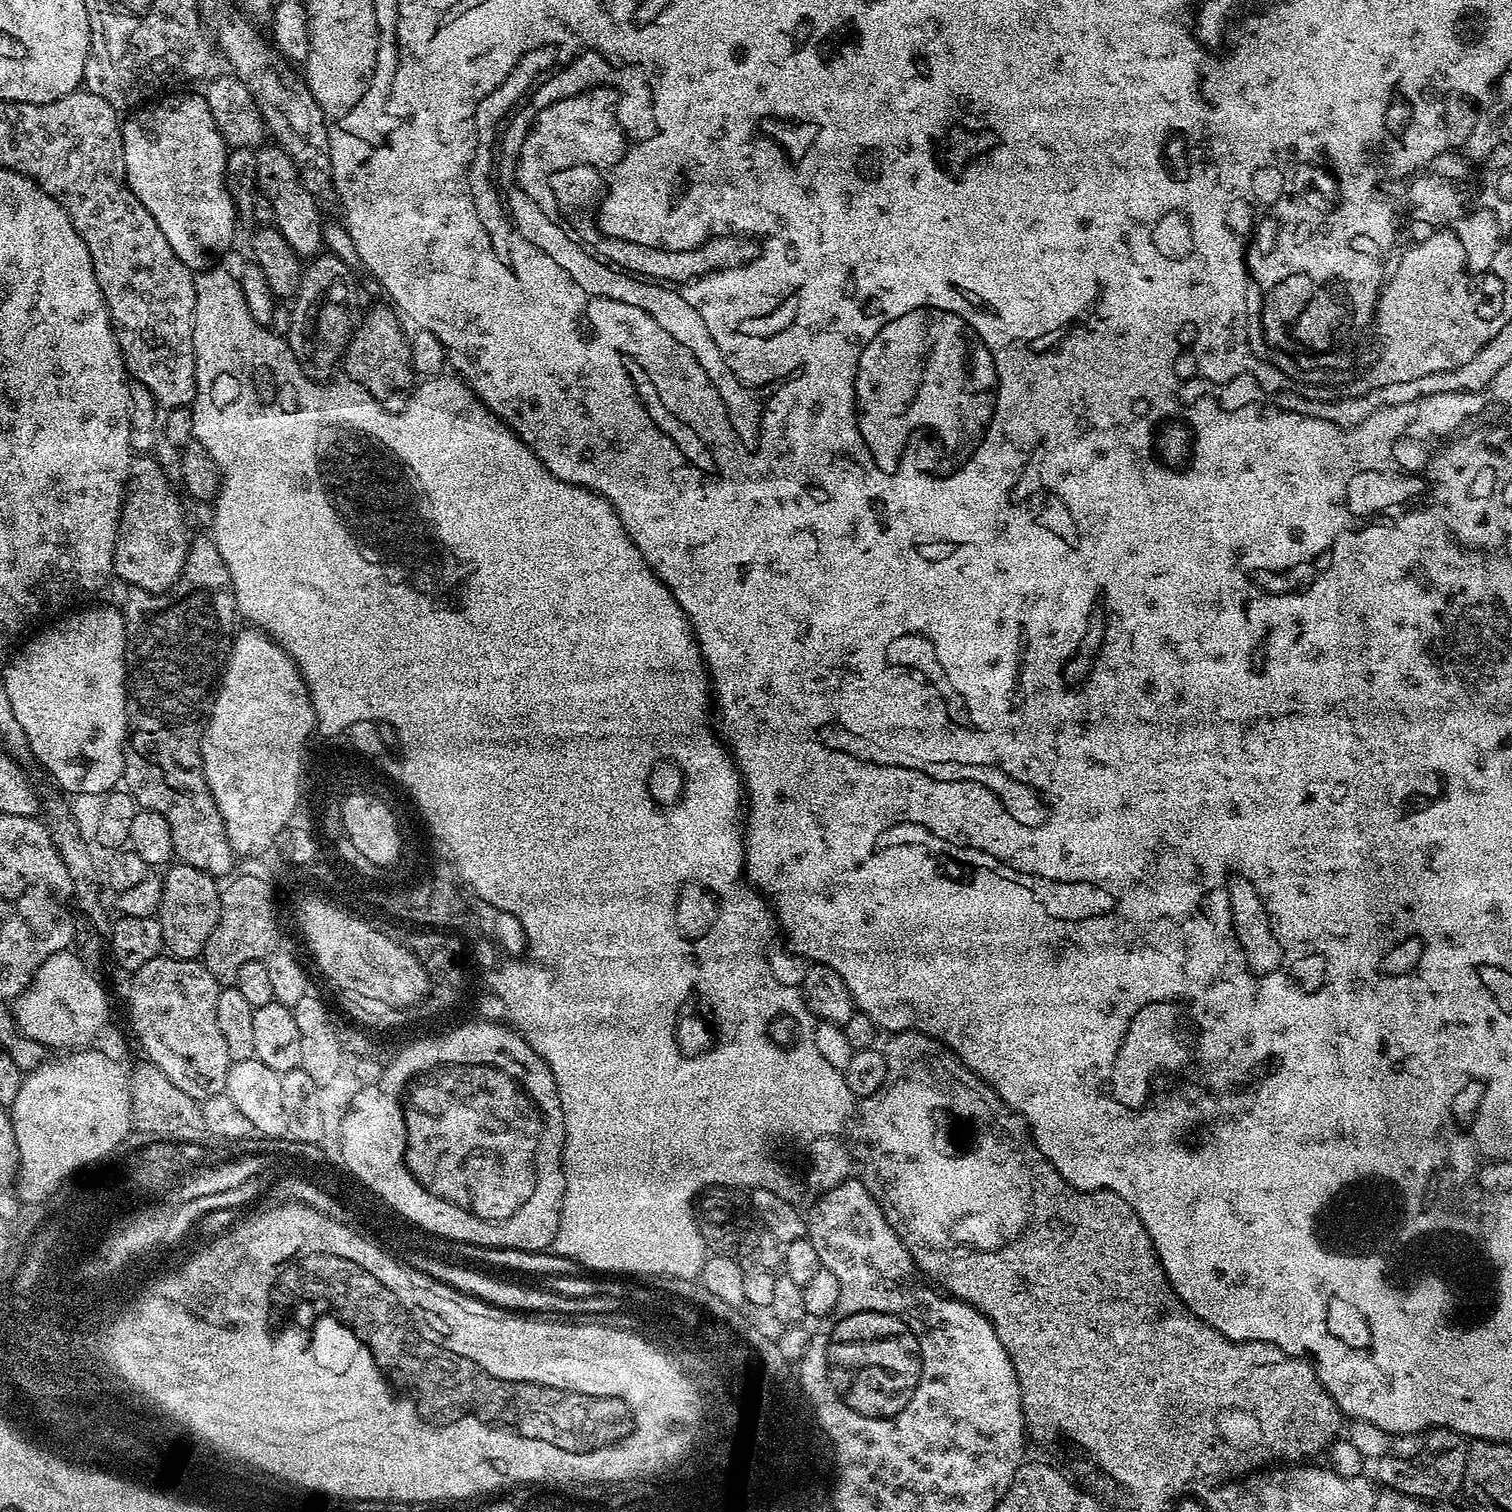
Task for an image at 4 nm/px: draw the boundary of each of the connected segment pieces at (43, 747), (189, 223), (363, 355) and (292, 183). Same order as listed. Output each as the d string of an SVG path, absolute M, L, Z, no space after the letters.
M119 607L84 608L81 612L75 612L73 611L71 614L68 614L73 614L73 616L65 615L63 618L60 618L65 618L65 620L57 619L55 621L57 624L53 628L48 628L45 632L38 633L32 641L29 639L19 649L21 652L9 662L8 669L2 672L2 679L6 682L6 698L10 698L10 706L14 706L14 714L18 718L18 723L22 726L22 730L26 730L26 742L30 742L30 750L32 751L35 763L37 765L40 763L65 788L65 790L63 789L65 793L73 792L76 796L96 796L95 798L100 798L113 791L121 783L124 775L126 741L130 736L127 714L128 689L121 683L121 676L127 672L124 657L126 626L124 625L124 613Z
M184 94L165 95L133 111L127 117L129 120L123 121L124 176L138 202L150 210L162 234L166 234L166 242L170 242L174 254L178 254L188 268L204 270L213 263L212 255L226 251L236 236L238 217L225 180L230 148L212 120L205 97L180 95Z
M391 307L375 308L365 315L352 333L342 364L348 367L347 375L351 379L360 383L375 400L388 406L391 405L391 400L396 400L399 396L407 397L413 391L418 374L412 369L412 345L406 332L404 336L404 328L400 325L401 317Z
M260 146L255 149L257 158L257 182L259 191L268 199L268 204L272 207L274 227L290 242L290 246L300 255L301 258L313 258L321 255L325 247L323 240L323 230L325 221L320 220L320 208L317 198L306 190L302 178L298 174L298 166L278 146Z

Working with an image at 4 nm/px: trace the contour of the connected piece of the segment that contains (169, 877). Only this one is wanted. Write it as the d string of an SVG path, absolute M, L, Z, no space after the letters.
M176 862L168 870L169 872L162 876L161 904L158 913L164 947L167 955L177 956L179 960L201 959L210 934L214 934L214 926L218 926L221 885L217 877L189 864Z

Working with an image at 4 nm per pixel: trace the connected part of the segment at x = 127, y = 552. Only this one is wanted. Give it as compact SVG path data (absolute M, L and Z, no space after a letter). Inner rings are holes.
M137 455L128 467L112 571L117 581L125 580L125 585L150 592L166 592L179 582L184 572L190 535L184 521L184 508L167 474L150 456Z

